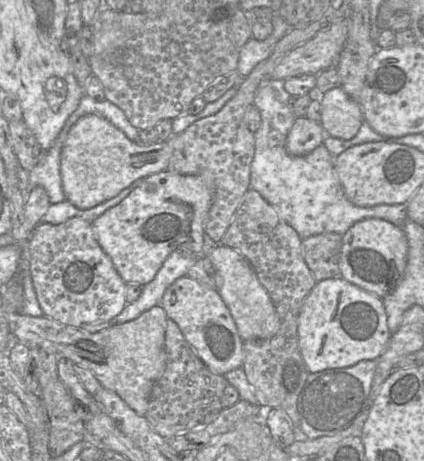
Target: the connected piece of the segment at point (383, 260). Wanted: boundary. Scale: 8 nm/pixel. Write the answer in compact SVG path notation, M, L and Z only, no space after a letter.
M378 218L356 222L343 235L340 273L347 281L380 298L391 293L403 278L408 241L402 226Z

